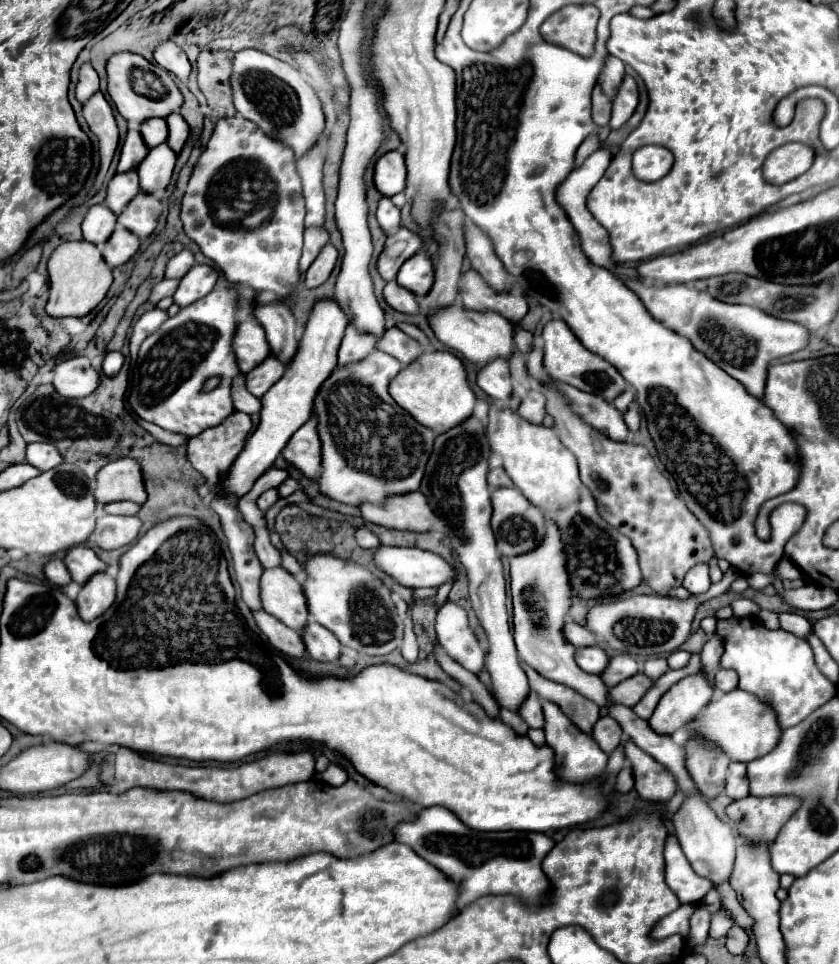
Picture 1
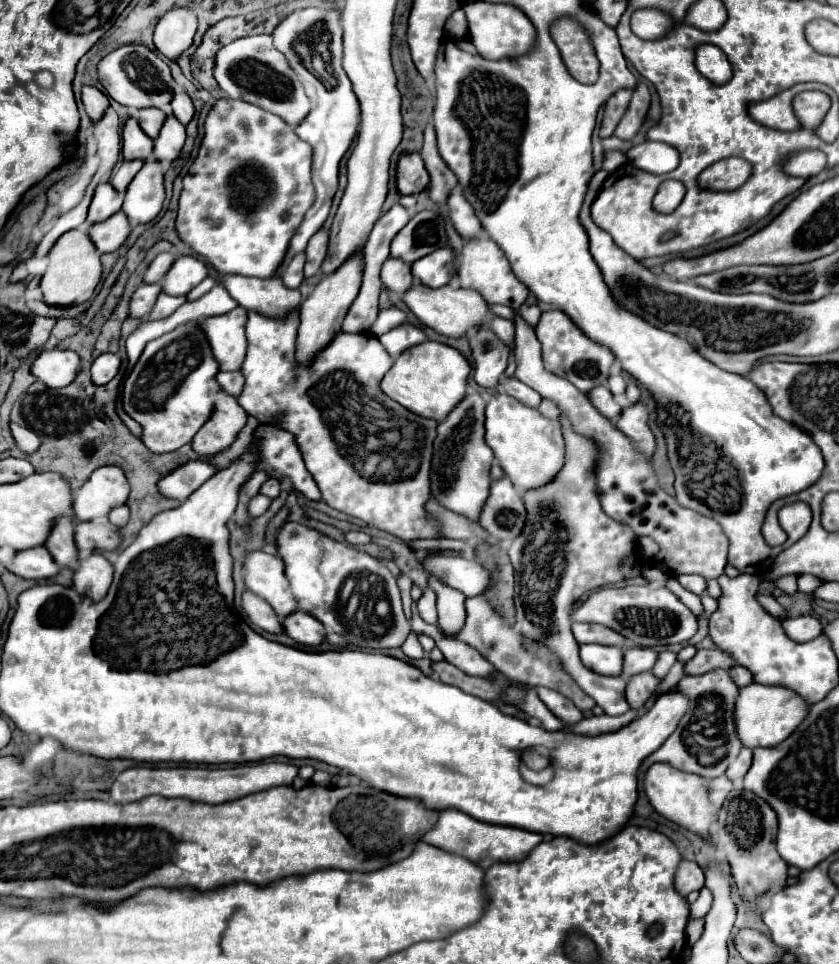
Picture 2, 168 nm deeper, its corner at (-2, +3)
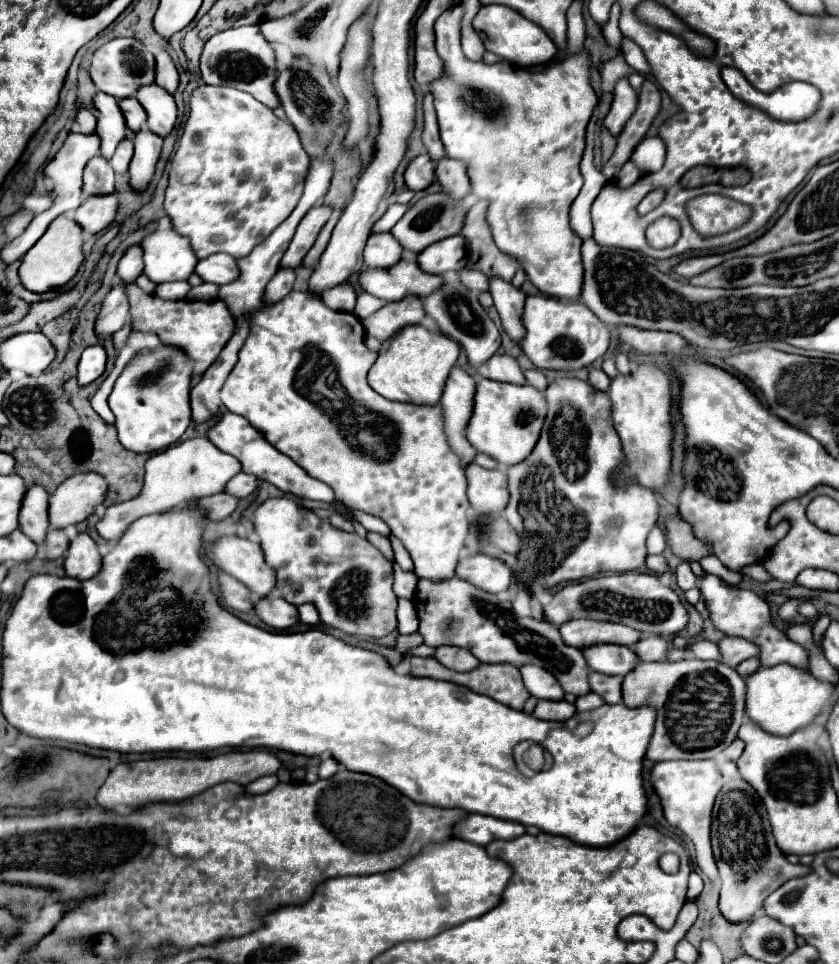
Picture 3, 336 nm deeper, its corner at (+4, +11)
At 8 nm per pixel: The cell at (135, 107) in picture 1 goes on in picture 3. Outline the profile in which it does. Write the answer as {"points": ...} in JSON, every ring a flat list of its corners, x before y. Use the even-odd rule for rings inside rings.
{"points":[[116,38,100,46,92,56,90,76,96,84,96,88,104,94,110,94,118,100,134,96,142,84,152,84,156,76,156,62,154,54,136,38]]}

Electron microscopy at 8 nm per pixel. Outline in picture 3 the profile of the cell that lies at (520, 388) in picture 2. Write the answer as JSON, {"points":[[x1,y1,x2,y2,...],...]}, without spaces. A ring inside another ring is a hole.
{"points":[[492,356,488,362,484,362,478,372,496,382,510,382,510,384,526,384,526,378,518,366,518,362,512,356]]}

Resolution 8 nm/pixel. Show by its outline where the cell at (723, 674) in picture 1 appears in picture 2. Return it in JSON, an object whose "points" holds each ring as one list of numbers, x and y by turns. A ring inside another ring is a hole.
{"points":[[738,666,738,668,732,668,730,670,730,676,736,680,736,684,742,688,742,686,748,686,752,682,752,674,748,668,744,666]]}

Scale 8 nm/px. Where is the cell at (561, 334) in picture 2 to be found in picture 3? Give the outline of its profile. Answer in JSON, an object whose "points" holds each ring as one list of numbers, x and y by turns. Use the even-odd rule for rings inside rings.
{"points":[[528,296,524,308,526,338,520,344,540,370,580,370,602,358,610,344,610,328,584,304,548,296]]}

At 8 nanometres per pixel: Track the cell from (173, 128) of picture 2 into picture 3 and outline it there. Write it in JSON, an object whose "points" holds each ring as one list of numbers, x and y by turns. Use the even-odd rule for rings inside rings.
{"points":[[156,84,150,86,142,86,136,92,136,100,144,106,148,120,146,120,146,128,152,132,158,132,158,136,166,138,174,124,176,124,176,102,174,98,162,90]]}

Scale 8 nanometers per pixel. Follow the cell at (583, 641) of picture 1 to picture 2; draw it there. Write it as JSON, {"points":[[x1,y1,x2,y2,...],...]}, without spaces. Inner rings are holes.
{"points":[[574,622,572,624,572,634,576,638,578,644,604,644,604,646,620,646,624,642,624,638,602,626,602,624,580,624]]}

